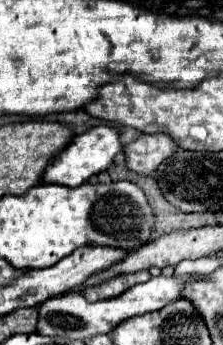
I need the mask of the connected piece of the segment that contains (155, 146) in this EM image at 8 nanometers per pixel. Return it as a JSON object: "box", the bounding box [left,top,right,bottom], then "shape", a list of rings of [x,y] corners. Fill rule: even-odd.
{"box":[125,135,175,175],"shape":[[[141,135],[133,143],[125,145],[125,165],[135,173],[153,175],[155,169],[175,151],[175,141],[169,135]]]}

